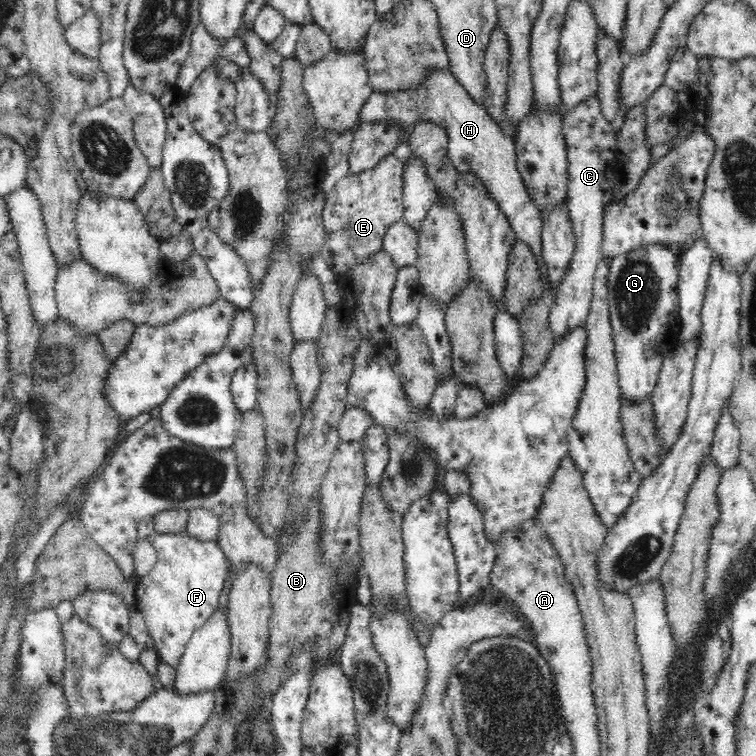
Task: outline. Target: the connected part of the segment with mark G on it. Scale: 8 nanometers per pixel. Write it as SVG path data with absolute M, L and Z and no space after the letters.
M661 244L640 245L611 260L607 274L608 304L612 335L616 342L616 361L621 394L629 402L651 400L658 384L664 358L674 350L680 338L680 315L677 282L679 279L679 255L673 247Z

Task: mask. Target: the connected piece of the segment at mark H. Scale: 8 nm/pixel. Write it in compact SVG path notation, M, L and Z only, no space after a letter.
M432 69L419 85L395 91L373 90L360 111L358 126L365 123L394 122L403 128L416 128L423 121L446 130L448 135L447 155L458 172L474 173L486 185L493 201L499 206L511 224L517 240L525 242L536 257L539 273L542 277L542 298L548 299L550 279L546 277L546 263L542 259L541 234L543 220L541 213L532 201L532 197L517 167L515 140L502 131L490 113L466 92L448 69Z

